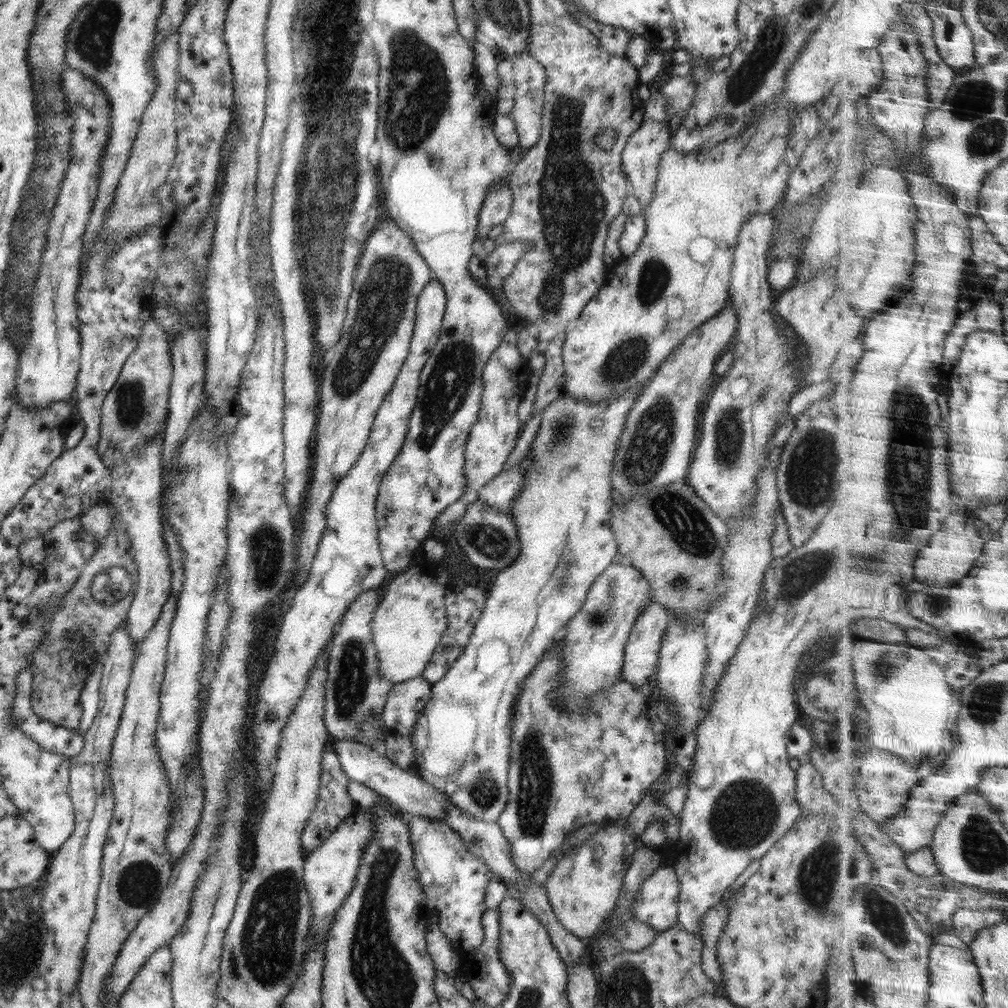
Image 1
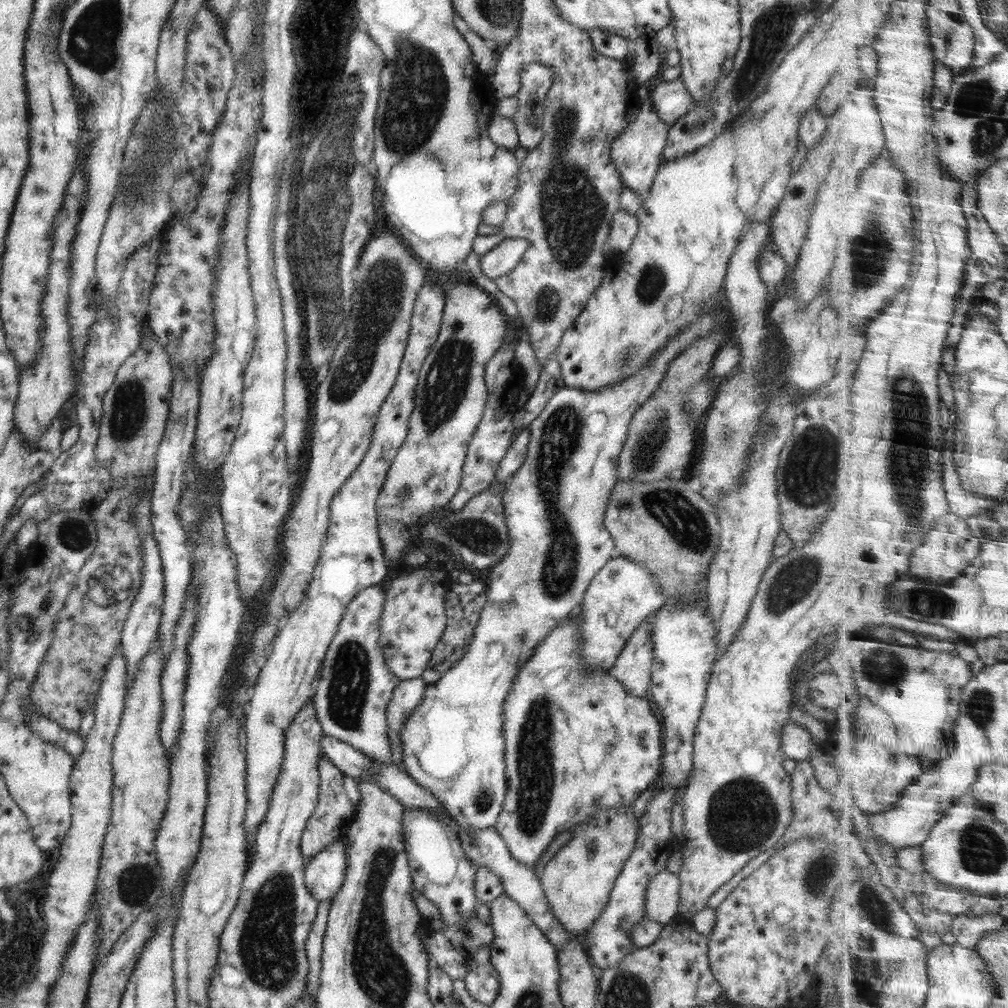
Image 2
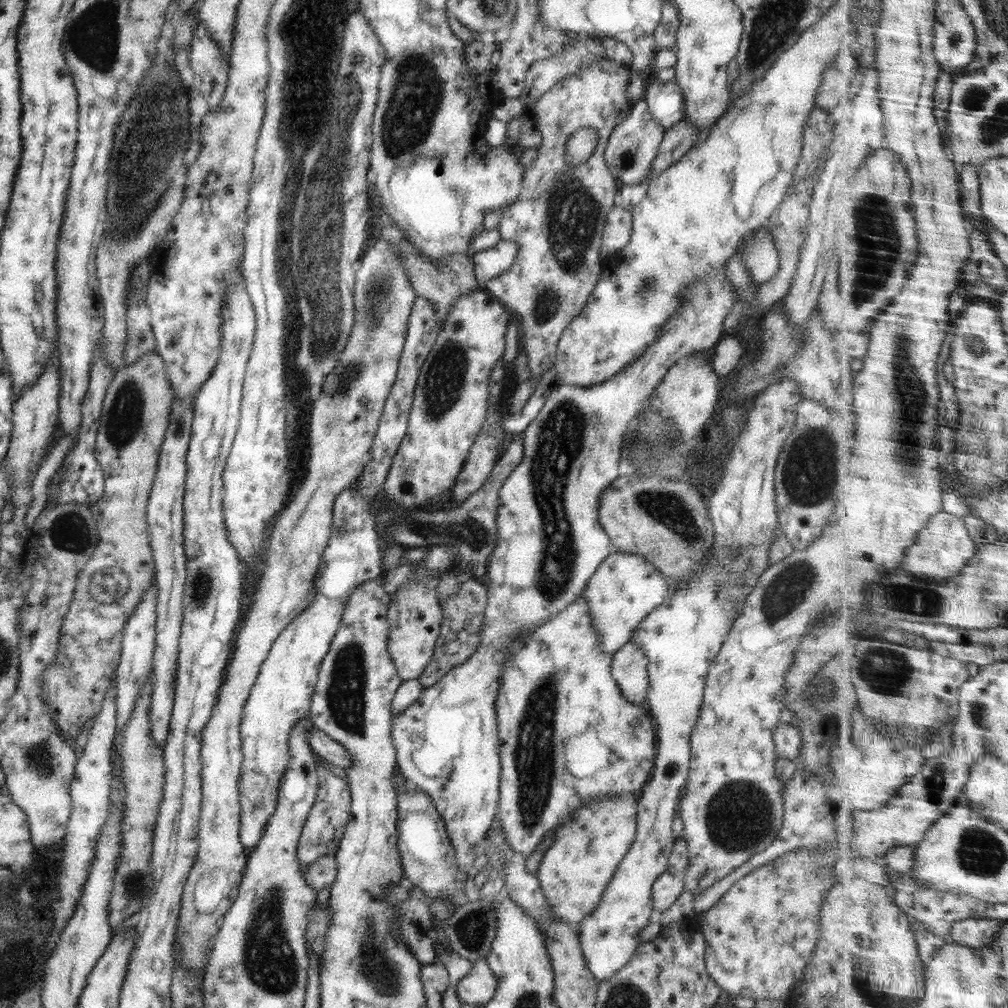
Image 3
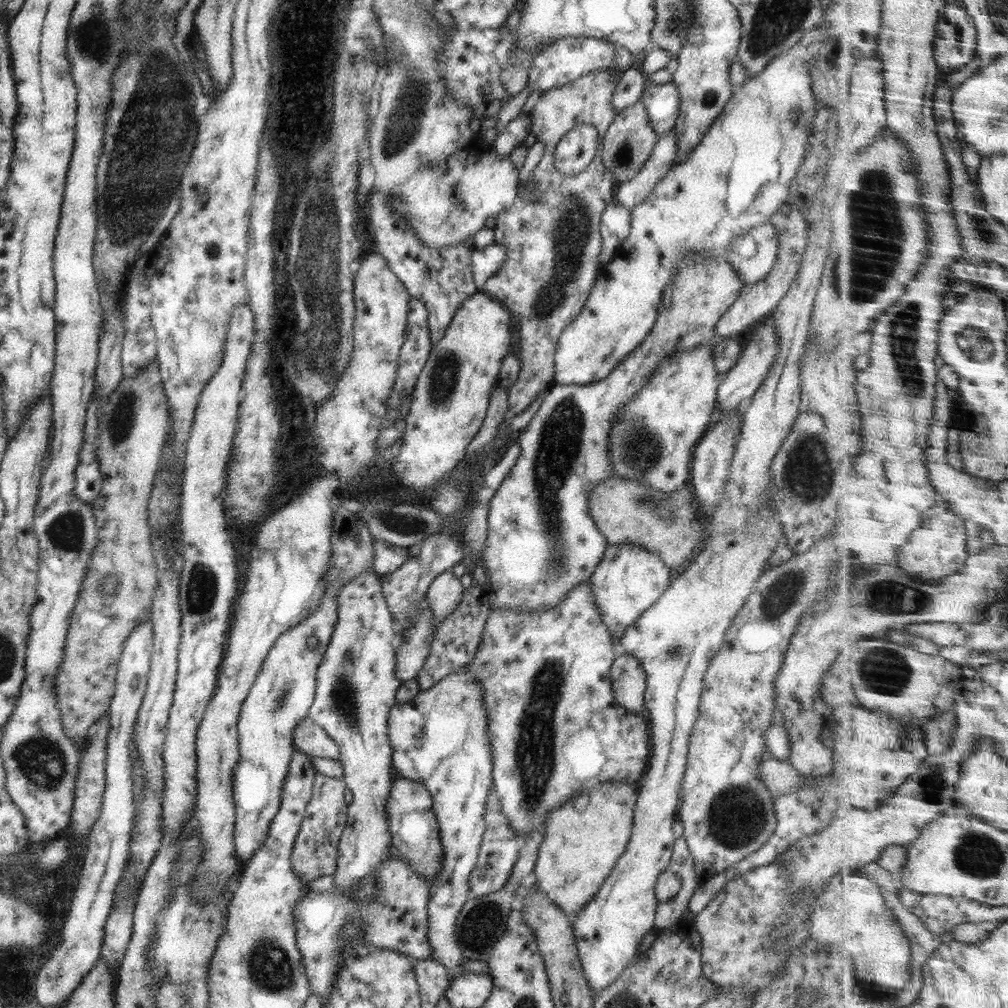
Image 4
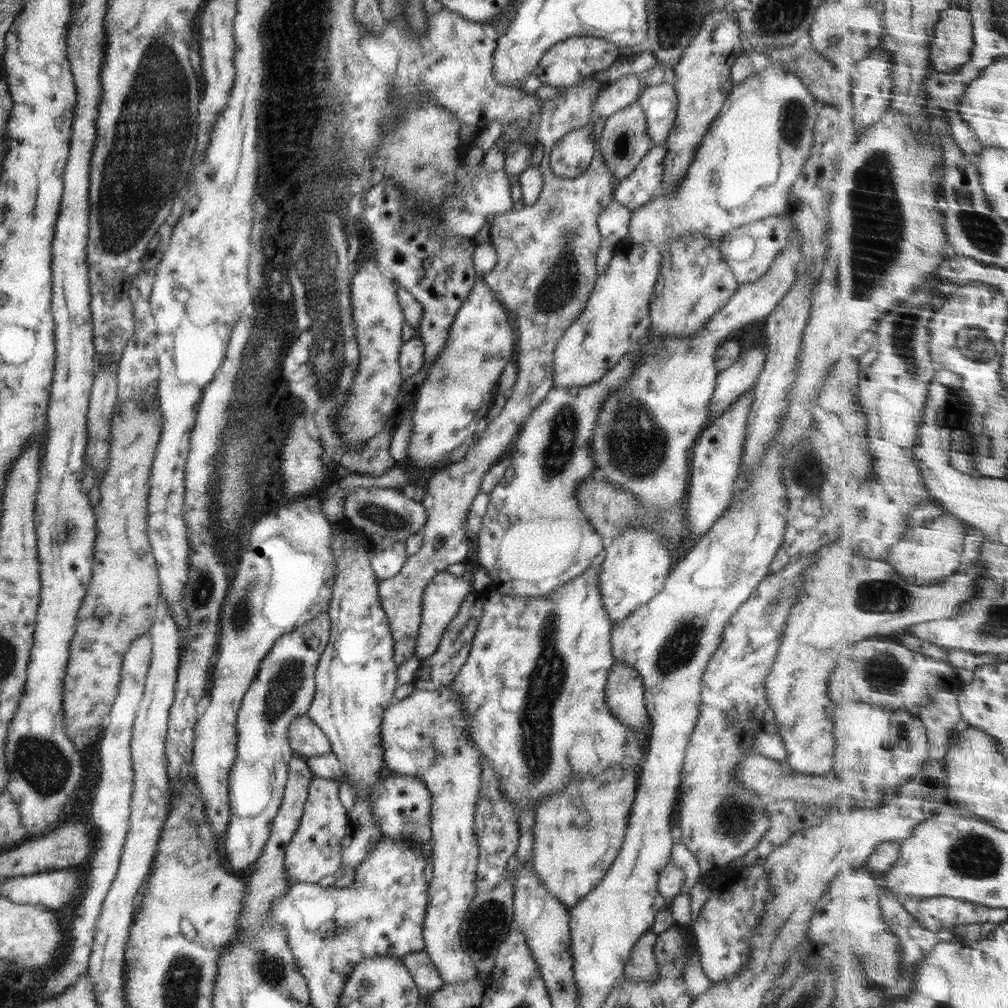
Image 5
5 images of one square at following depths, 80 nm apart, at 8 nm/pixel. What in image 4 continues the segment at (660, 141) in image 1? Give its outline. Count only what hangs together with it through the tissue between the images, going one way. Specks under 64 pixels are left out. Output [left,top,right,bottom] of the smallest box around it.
[600,100,658,182]

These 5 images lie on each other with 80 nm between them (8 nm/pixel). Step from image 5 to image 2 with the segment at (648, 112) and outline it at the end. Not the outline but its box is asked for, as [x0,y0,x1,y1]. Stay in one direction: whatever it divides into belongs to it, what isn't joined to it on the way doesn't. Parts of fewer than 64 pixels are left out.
[649,77,694,126]

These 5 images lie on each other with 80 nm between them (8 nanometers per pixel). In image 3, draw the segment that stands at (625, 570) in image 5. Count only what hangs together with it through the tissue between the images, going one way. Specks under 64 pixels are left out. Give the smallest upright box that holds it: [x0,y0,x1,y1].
[582,550,671,656]

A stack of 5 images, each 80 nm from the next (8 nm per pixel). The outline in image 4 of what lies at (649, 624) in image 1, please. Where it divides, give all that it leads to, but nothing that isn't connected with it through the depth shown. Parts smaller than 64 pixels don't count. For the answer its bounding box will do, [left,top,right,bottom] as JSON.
[610,651,646,714]

